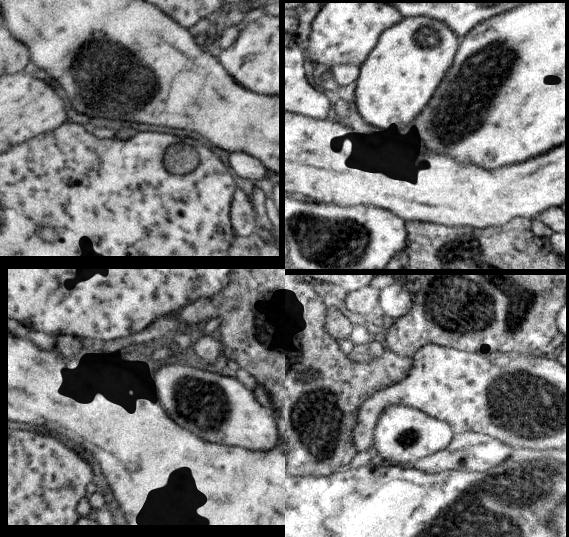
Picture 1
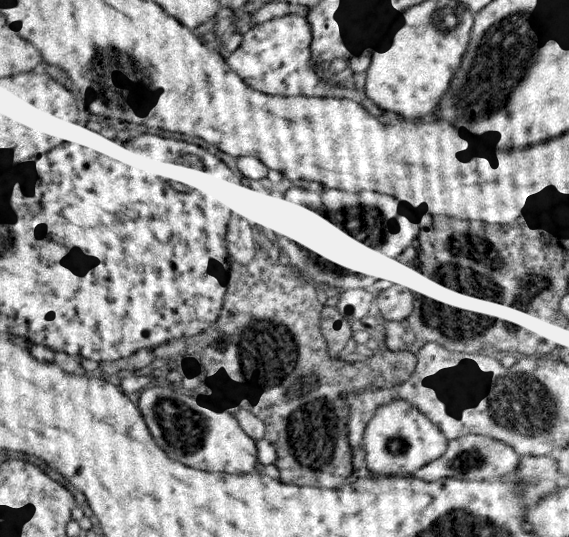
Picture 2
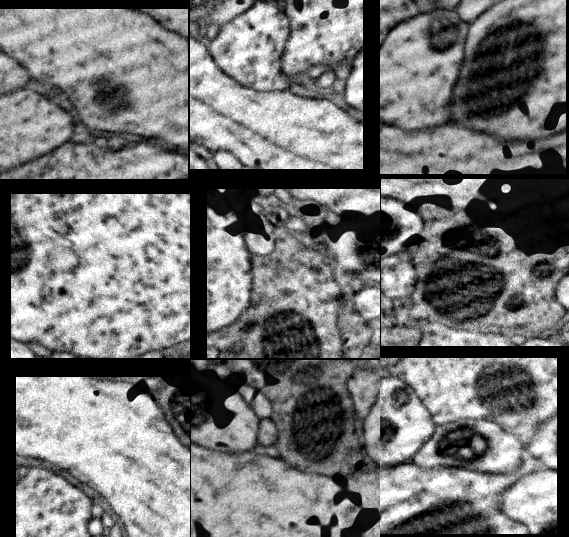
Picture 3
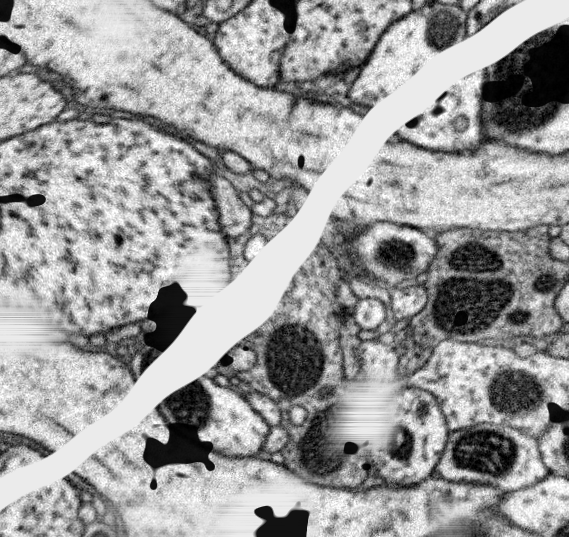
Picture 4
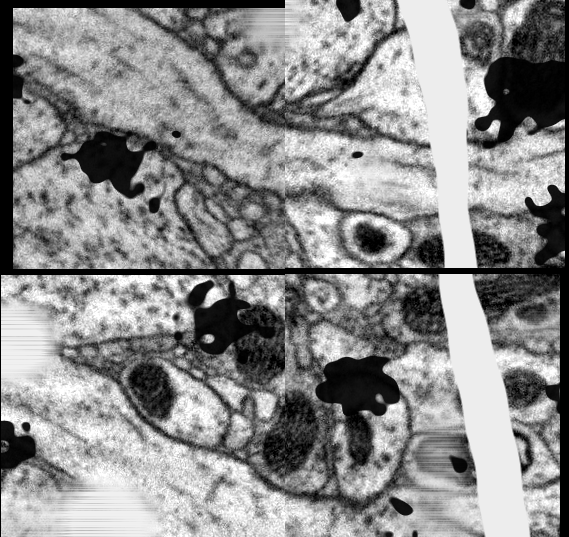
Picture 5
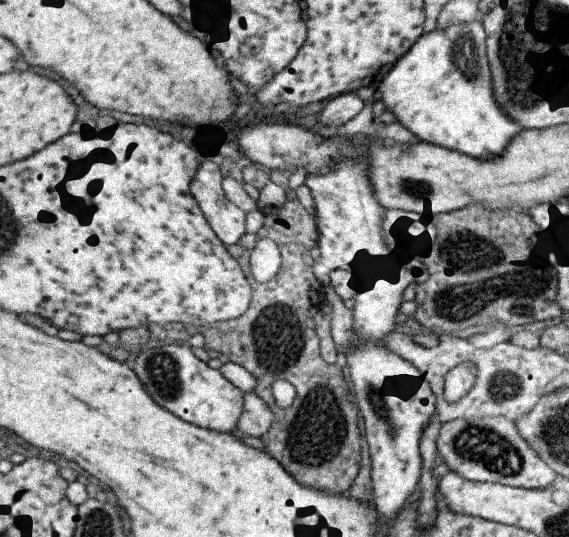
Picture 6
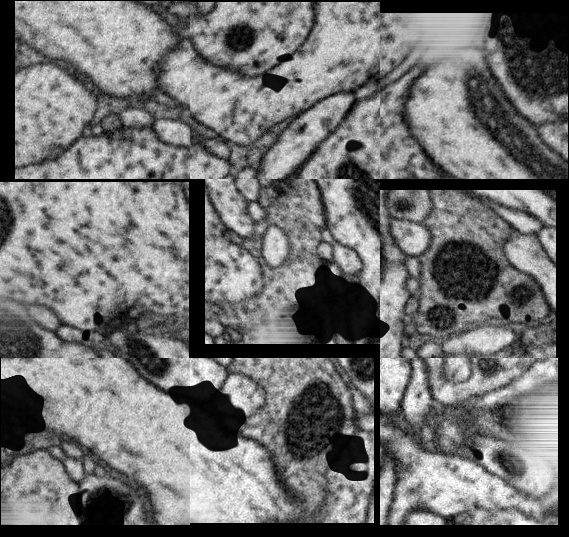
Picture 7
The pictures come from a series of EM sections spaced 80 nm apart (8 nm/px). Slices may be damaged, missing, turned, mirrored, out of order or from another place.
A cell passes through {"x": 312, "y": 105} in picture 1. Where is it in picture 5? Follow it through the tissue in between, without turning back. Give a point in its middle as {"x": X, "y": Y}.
{"x": 258, "y": 64}

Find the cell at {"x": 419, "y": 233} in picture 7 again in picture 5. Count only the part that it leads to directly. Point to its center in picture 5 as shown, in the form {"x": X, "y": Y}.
{"x": 374, "y": 239}

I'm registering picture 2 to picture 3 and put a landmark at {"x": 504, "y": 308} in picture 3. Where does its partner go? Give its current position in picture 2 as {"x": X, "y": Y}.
{"x": 501, "y": 326}

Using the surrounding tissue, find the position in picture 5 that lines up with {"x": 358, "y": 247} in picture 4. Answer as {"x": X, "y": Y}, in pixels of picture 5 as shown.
{"x": 314, "y": 234}

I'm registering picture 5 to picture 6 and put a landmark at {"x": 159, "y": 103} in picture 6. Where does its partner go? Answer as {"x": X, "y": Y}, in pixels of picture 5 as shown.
{"x": 147, "y": 115}

